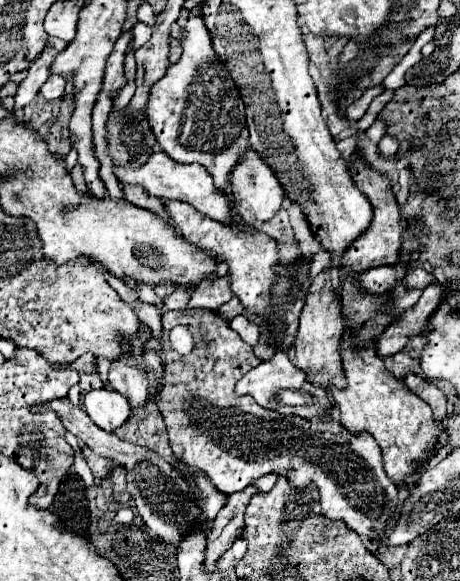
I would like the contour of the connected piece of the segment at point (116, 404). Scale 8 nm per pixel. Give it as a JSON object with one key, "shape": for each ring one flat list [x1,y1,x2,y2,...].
{"shape":[[105,387,89,391,85,395,83,407,85,407,85,413,93,419,93,423,109,433,121,427,131,415,131,407,127,399,117,391,109,391]]}

